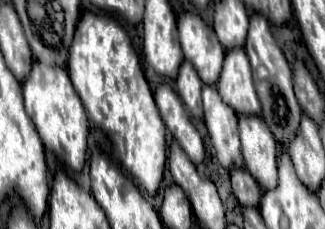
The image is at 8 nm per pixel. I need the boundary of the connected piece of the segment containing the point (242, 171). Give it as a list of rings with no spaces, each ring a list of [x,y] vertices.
[[[232,166],[230,180],[232,180],[232,192],[238,198],[240,206],[258,206],[260,204],[262,188],[256,182],[256,178],[248,172],[246,166],[244,168]]]

